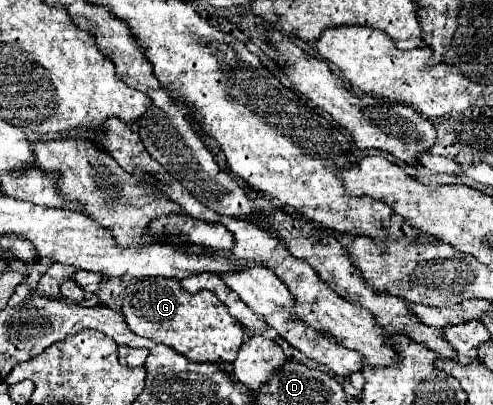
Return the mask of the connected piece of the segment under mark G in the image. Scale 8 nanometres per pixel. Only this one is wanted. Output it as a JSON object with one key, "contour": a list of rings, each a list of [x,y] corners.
{"contour":[[[148,277],[148,279],[132,283],[130,287],[126,287],[126,293],[124,293],[122,315],[128,323],[128,327],[132,329],[132,333],[136,333],[140,337],[148,337],[156,343],[168,345],[168,347],[176,349],[178,353],[182,353],[186,359],[196,361],[196,363],[232,363],[238,355],[238,349],[244,343],[242,323],[236,323],[236,319],[232,319],[232,315],[228,315],[228,309],[220,303],[220,299],[216,299],[216,295],[212,295],[212,291],[200,291],[196,295],[186,293],[180,287],[178,279]]]}

